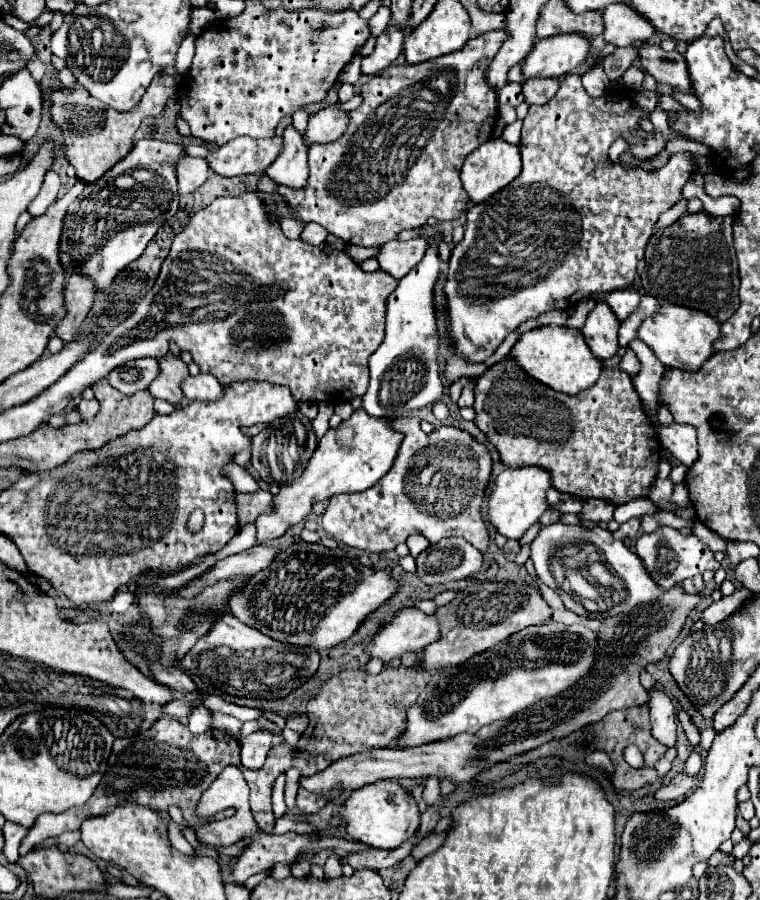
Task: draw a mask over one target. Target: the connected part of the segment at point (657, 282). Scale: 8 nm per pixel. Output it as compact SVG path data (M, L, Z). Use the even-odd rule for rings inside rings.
M702 210L696 214L686 214L666 228L658 228L652 234L646 246L646 254L644 254L646 270L642 272L642 288L646 290L646 294L656 296L658 300L664 300L664 302L702 310L714 316L718 322L728 320L738 308L738 284L740 284L738 264L736 264L736 254L734 254L732 224L734 224L734 216L712 218L710 214Z

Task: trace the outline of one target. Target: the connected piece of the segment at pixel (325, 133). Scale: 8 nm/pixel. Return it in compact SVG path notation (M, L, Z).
M330 104L310 116L306 128L306 144L324 144L338 140L348 128L348 112L340 104Z

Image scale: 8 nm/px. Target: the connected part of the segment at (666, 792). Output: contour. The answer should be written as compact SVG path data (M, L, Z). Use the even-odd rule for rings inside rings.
M678 772L672 782L668 786L662 786L656 790L656 798L658 800L676 800L680 796L686 796L688 792L692 792L696 786L700 784L700 776L688 776L684 772Z

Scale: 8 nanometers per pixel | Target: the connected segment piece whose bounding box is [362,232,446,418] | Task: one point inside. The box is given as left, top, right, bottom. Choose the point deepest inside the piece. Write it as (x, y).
(405, 375)

